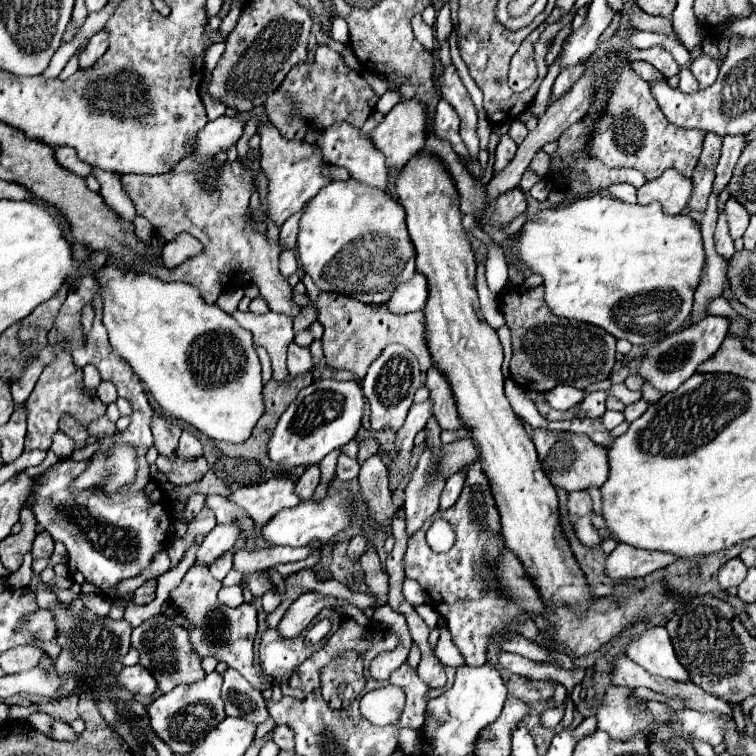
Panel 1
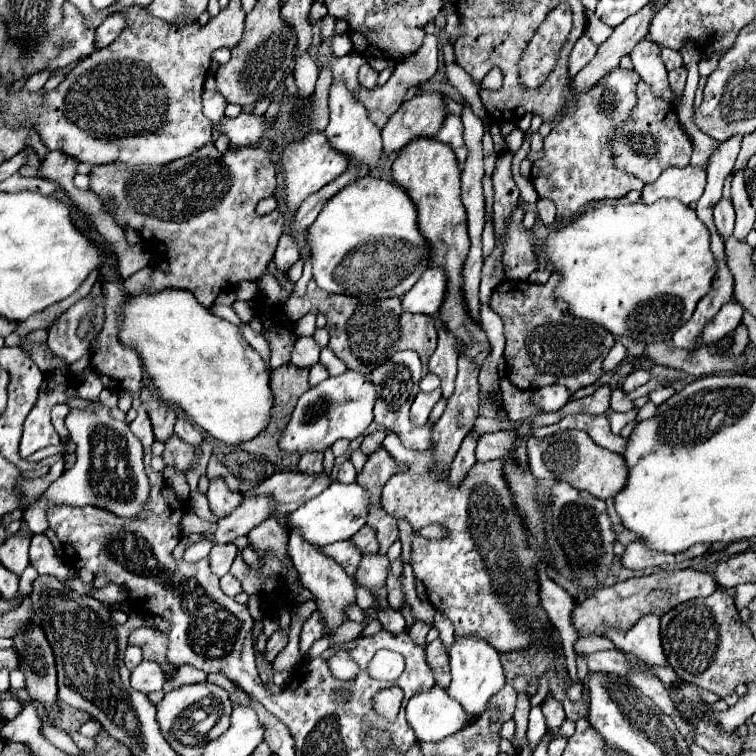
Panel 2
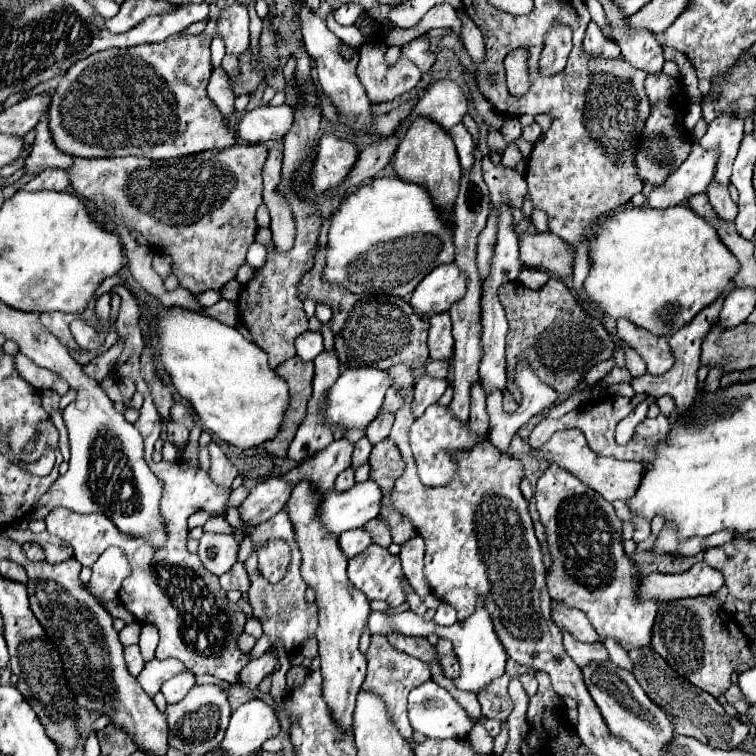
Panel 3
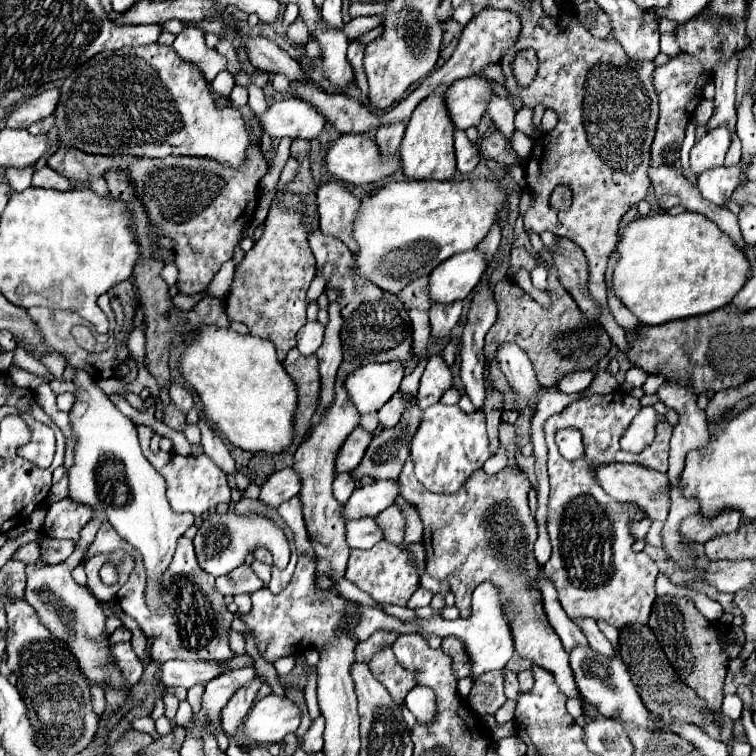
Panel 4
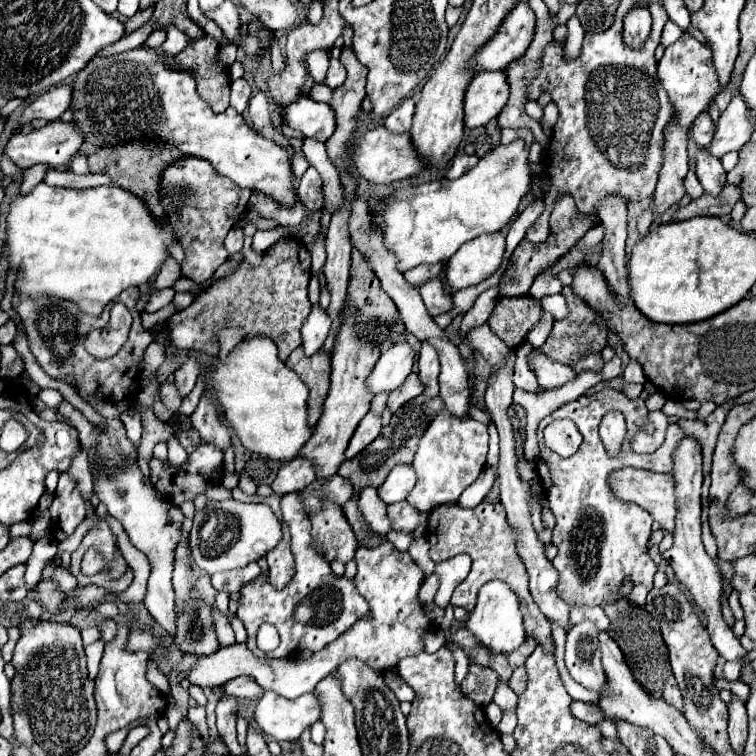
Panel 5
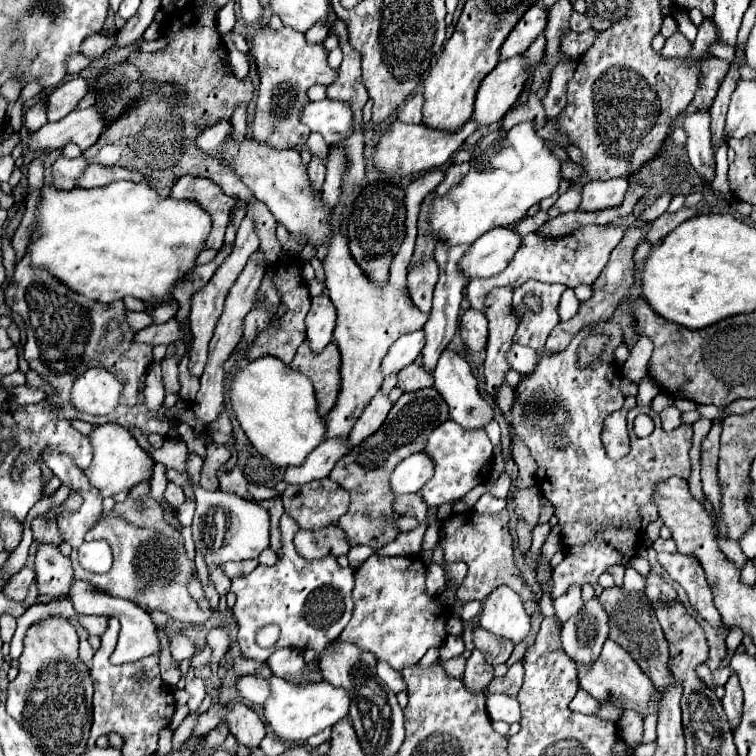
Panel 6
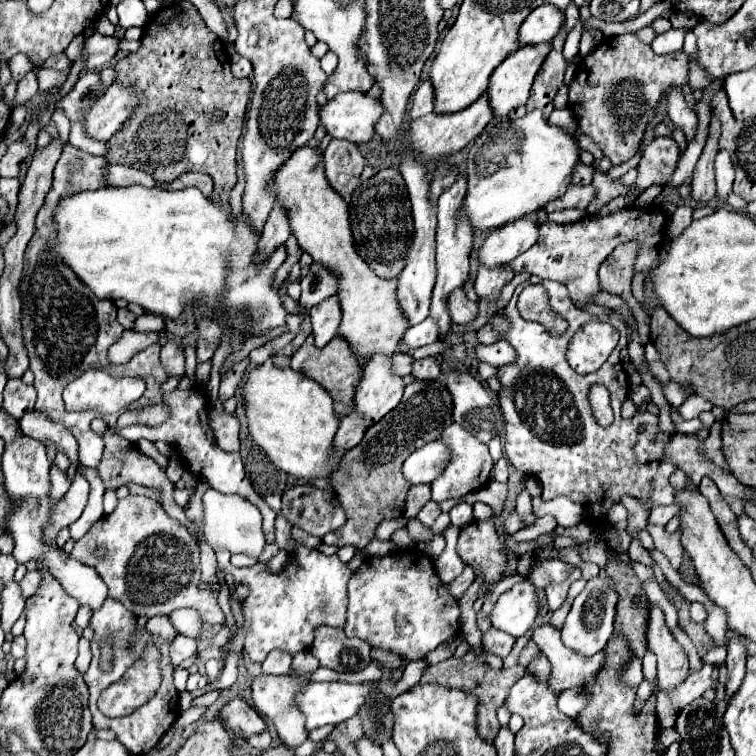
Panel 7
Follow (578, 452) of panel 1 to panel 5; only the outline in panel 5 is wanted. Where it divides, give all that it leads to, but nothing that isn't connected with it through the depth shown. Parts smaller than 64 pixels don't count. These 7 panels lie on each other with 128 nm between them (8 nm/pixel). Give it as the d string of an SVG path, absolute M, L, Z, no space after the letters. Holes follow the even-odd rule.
M554 420L548 424L544 430L544 440L548 448L552 448L562 458L566 454L574 454L580 448L580 432L570 420ZM620 468L608 476L608 486L624 502L636 502L652 514L666 530L674 530L674 480L670 474L654 474L650 470Z

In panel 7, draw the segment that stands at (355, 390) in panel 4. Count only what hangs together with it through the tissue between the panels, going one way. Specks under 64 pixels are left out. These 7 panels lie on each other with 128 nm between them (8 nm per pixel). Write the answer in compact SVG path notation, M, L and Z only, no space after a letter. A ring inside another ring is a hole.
M426 318L424 322L416 324L416 326L410 326L402 338L402 344L404 344L404 350L402 352L408 352L410 348L420 348L420 346L426 346L426 344L432 344L438 340L438 326L434 320Z

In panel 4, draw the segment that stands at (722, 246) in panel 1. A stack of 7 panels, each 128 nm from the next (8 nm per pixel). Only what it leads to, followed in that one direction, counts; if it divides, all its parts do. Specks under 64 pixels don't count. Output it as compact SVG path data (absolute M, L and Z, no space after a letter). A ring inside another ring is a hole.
M738 166L708 170L700 176L698 188L706 200L724 206L726 200L732 196L734 188L738 186L738 174L740 174Z

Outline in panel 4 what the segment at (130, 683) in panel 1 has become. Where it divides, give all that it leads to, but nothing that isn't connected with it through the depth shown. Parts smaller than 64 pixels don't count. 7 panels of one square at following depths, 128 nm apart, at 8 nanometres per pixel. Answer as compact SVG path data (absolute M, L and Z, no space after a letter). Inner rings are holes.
M248 654L234 656L226 664L214 664L214 662L184 662L184 660L168 660L160 664L156 672L156 682L164 686L184 686L192 688L194 684L208 684L214 676L220 676L228 670L242 668L246 664L254 664Z

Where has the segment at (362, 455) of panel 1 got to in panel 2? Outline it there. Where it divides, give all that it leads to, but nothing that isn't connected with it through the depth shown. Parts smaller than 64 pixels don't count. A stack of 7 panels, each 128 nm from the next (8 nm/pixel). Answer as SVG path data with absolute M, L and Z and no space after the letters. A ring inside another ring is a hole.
M376 430L376 432L372 432L372 434L368 434L366 438L364 438L364 442L362 442L362 452L368 456L368 454L372 454L380 444L382 444L382 440L384 440L384 432L382 430Z

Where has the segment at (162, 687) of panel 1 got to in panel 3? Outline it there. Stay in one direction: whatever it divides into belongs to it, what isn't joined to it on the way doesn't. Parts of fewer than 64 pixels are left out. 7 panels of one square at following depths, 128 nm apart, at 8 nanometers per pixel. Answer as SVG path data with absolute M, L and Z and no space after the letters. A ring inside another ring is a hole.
M140 622L126 624L124 630L120 630L120 642L122 642L124 646L136 644L136 642L138 642L138 636L140 636Z

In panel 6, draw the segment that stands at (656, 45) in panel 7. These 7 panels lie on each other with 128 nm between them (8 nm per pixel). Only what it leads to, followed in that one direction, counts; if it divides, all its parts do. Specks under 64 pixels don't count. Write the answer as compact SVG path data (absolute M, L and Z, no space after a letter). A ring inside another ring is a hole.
M676 32L672 38L666 40L666 44L664 44L660 54L664 58L684 60L684 58L690 58L690 52L692 52L692 42L688 38L684 38L680 32Z

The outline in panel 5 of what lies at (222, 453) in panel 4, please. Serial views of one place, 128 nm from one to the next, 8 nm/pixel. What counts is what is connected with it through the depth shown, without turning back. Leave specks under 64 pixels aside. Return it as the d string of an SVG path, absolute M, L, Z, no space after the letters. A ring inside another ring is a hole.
M204 394L196 412L190 416L192 426L200 432L202 440L226 450L230 446L230 432L228 426L224 424L222 416L218 414L218 404L210 394Z

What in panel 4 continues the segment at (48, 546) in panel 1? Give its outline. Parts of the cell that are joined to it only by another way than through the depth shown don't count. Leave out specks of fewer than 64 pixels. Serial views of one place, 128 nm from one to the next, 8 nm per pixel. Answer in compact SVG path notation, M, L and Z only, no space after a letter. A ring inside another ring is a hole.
M28 542L28 544L20 546L12 558L14 558L14 560L20 560L20 562L24 562L24 564L30 564L30 562L36 562L36 560L38 560L38 554L40 554L38 544L36 544L36 542Z

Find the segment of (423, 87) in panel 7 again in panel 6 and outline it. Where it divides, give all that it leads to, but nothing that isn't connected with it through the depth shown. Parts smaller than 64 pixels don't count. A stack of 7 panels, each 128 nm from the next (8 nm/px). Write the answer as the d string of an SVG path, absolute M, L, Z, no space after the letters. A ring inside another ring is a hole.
M414 94L396 114L398 122L406 122L406 124L418 124L422 120L422 94Z

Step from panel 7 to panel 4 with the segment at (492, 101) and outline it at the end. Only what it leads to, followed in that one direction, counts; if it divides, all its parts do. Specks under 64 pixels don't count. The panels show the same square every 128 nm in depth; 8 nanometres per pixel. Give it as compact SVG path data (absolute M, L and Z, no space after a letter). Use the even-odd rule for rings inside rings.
M470 76L450 84L444 90L444 102L452 124L462 130L478 126L492 94L488 80L482 76Z

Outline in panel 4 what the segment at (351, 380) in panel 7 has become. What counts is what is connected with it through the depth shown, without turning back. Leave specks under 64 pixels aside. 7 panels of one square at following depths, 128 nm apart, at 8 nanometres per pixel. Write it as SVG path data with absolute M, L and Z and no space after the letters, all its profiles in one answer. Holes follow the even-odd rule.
M298 348L290 350L286 360L282 362L286 372L296 384L298 390L298 408L296 408L296 422L294 422L294 440L292 446L286 448L288 454L294 454L300 442L304 440L304 434L310 428L312 414L318 406L318 394L320 394L320 376L318 376L318 360L316 356L302 356Z

